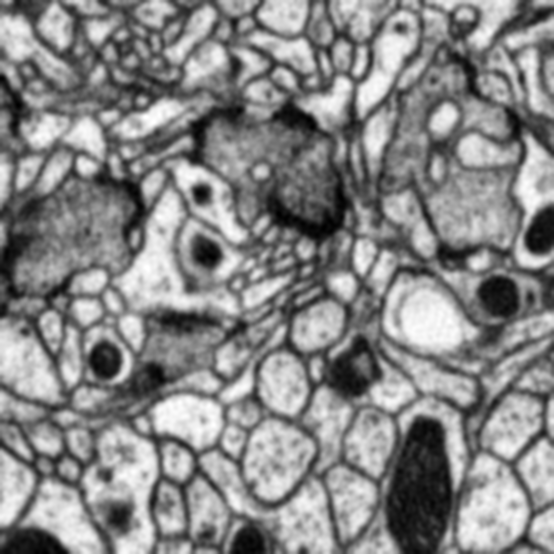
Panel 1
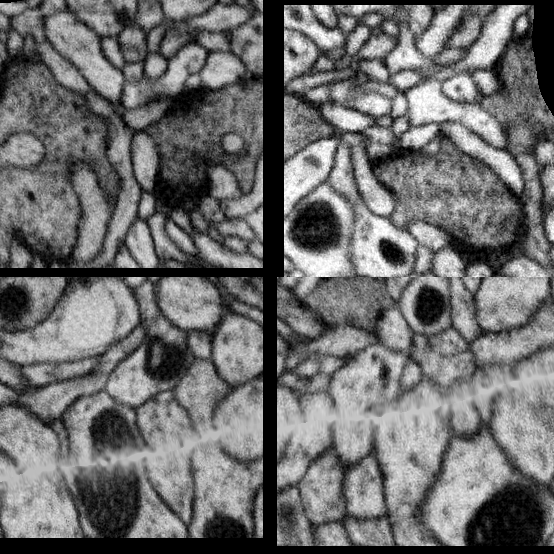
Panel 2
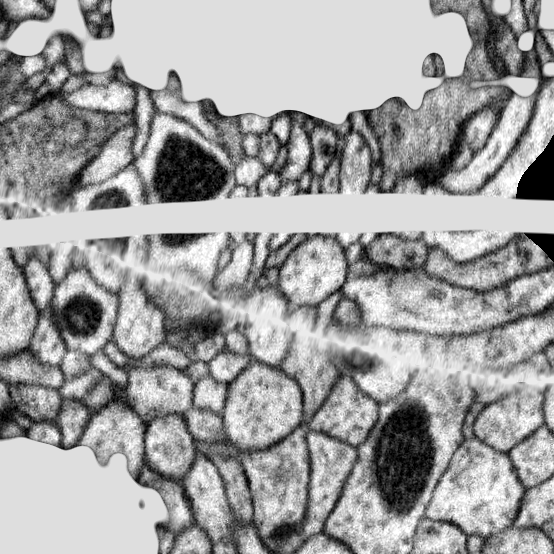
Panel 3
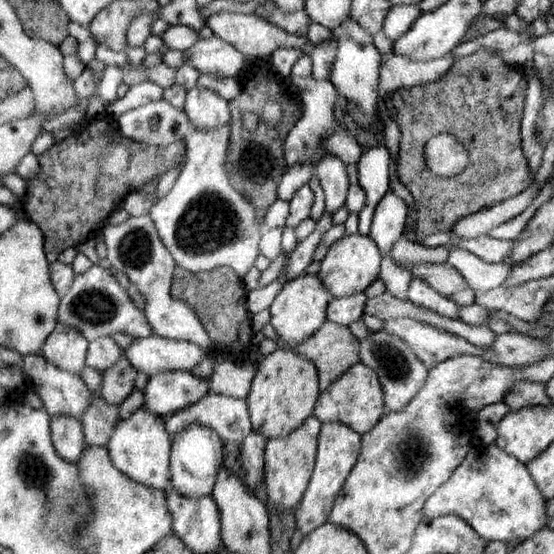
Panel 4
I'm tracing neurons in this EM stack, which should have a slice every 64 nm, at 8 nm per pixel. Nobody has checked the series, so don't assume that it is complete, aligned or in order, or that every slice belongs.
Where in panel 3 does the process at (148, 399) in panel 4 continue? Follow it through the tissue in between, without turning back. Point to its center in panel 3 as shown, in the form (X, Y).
(153, 392)

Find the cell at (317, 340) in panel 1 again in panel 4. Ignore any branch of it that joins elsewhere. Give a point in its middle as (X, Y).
(355, 262)

